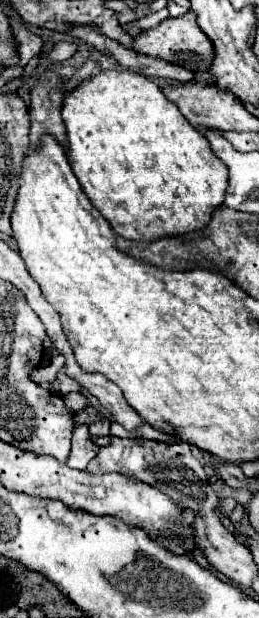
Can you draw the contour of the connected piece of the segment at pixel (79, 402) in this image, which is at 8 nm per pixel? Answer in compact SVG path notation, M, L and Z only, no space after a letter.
M69 392L69 394L63 396L63 400L65 400L67 408L73 410L73 412L79 412L79 410L85 410L85 408L91 406L89 398L85 394L79 394L79 392Z

